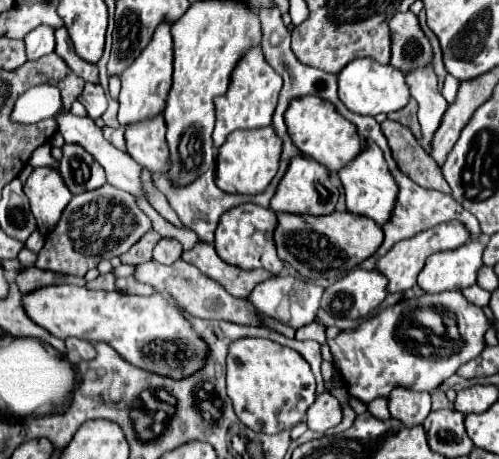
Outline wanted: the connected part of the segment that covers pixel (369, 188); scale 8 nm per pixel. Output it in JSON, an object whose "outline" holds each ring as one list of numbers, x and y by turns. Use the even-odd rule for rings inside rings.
{"outline":[[369,141,365,145,365,149,357,155,357,159,353,159,343,169,339,169,337,175,339,175,341,183,343,183,347,209,351,213,369,217,379,225,389,221,389,211,393,211,393,203,395,203,395,197,397,197,397,183,389,175,389,169,387,169,387,163,383,159,381,149,373,141]]}

